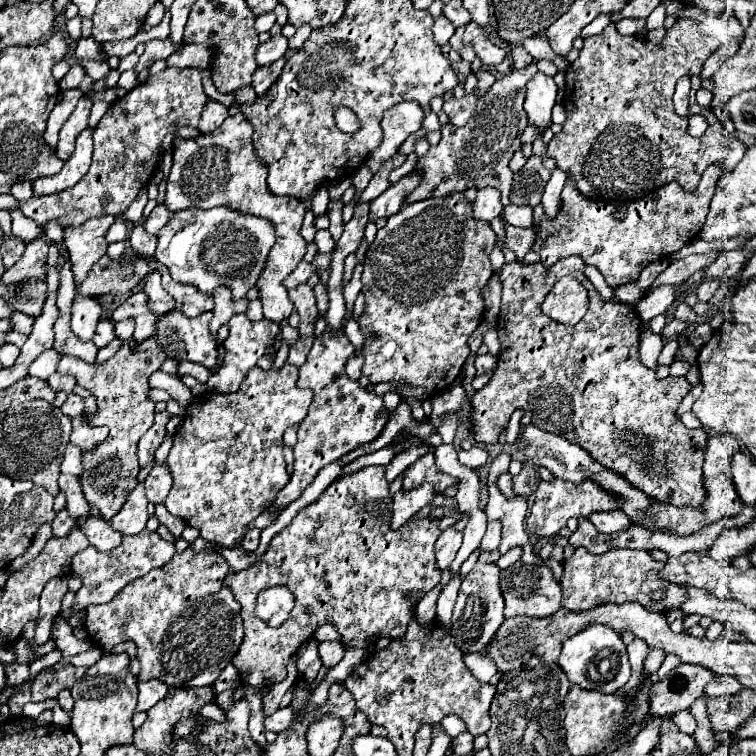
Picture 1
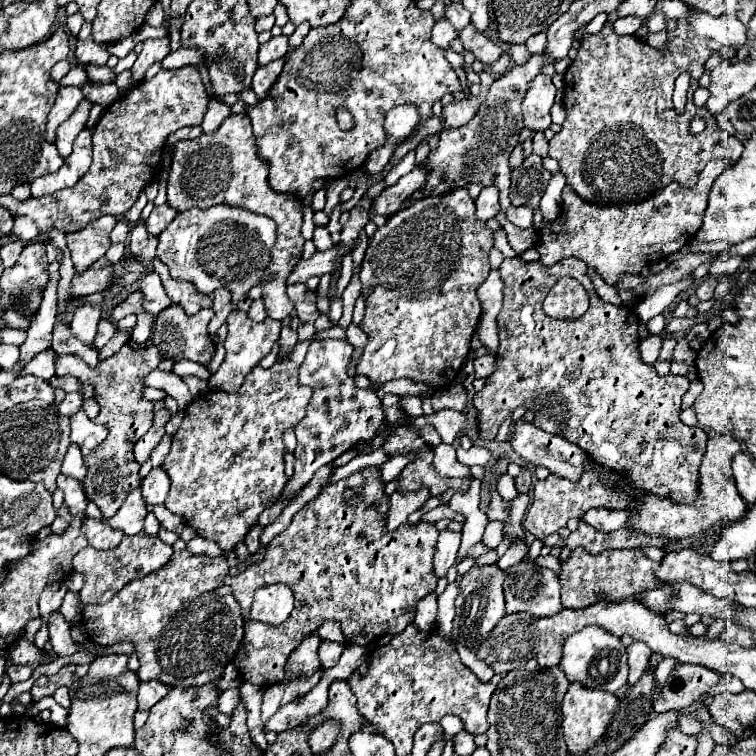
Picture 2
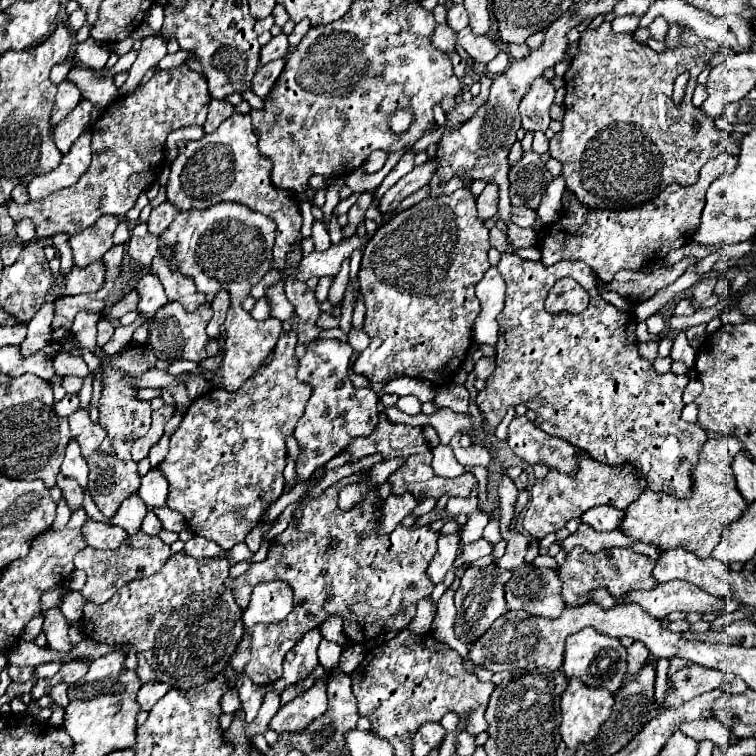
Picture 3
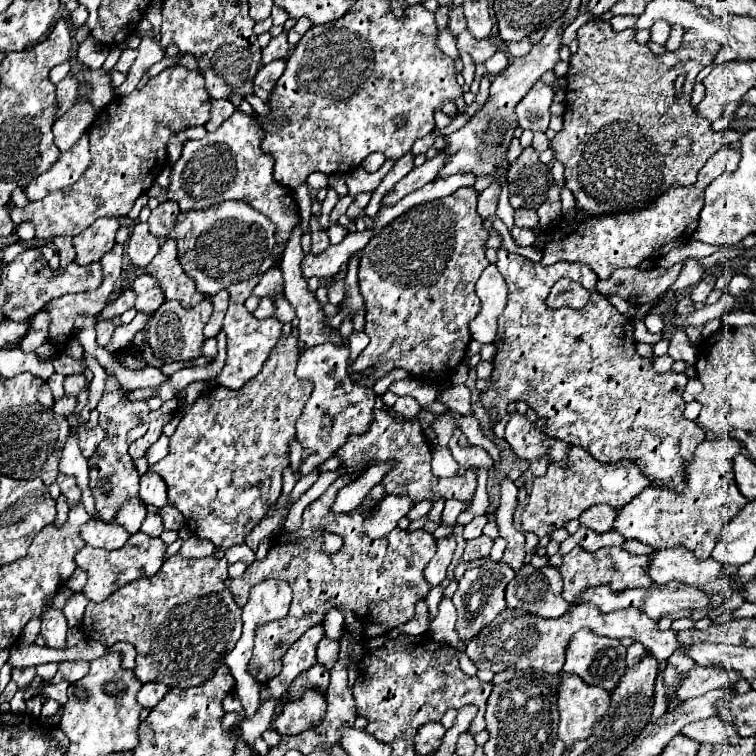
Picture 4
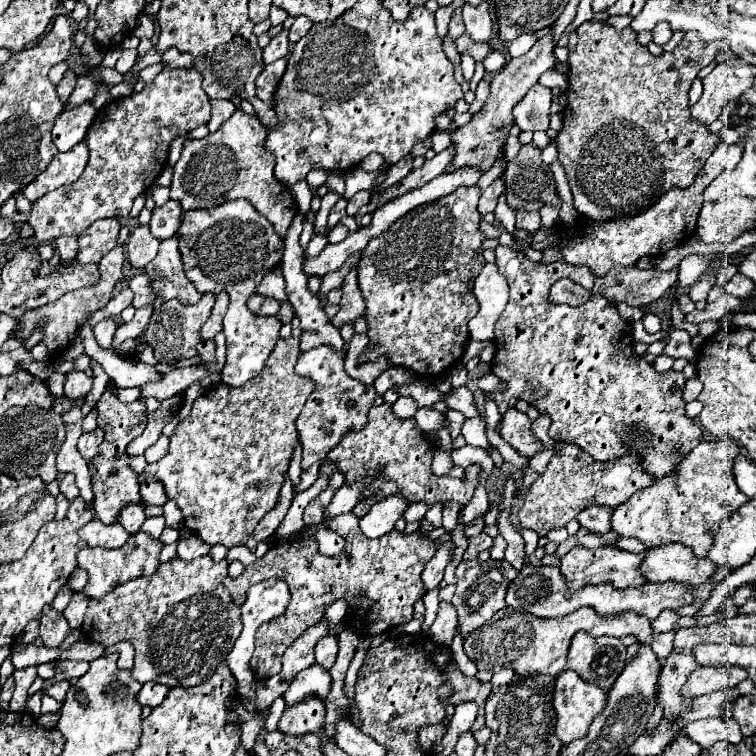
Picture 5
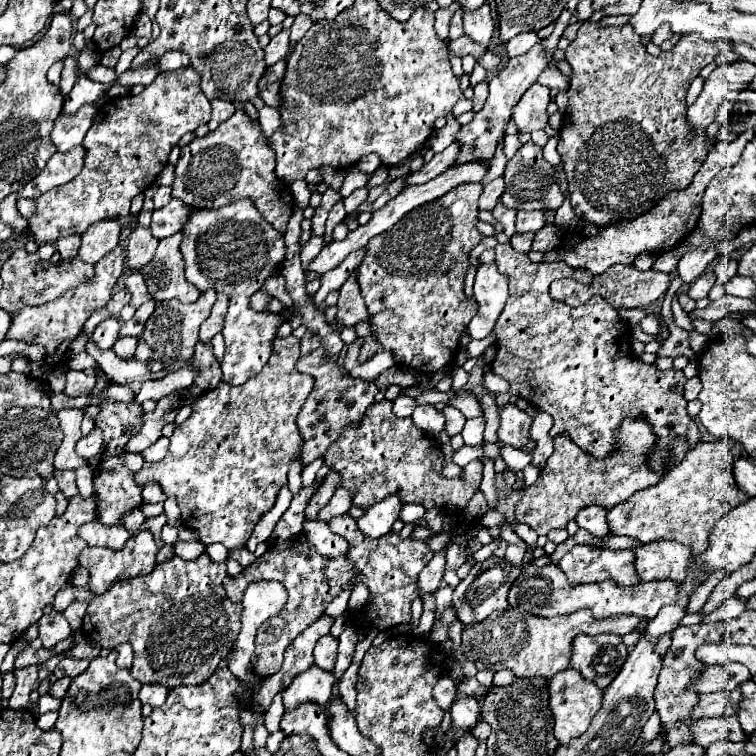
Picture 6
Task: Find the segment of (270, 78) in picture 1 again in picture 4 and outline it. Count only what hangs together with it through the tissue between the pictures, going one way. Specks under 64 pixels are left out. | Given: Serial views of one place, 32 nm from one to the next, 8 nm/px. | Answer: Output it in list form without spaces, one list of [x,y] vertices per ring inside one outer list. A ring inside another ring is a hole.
[[[284,58],[282,60],[274,60],[272,64],[266,64],[266,66],[260,68],[260,72],[256,74],[256,80],[254,80],[254,88],[256,88],[254,94],[260,100],[264,100],[264,102],[270,100],[270,94],[272,94],[272,90],[276,86],[278,78],[282,76],[284,68],[286,68],[286,60]]]

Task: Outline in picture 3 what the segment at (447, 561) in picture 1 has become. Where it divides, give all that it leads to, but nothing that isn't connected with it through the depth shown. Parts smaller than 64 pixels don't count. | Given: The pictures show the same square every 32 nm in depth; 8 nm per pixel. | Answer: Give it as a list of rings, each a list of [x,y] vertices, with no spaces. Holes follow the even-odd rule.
[[[446,534],[438,538],[438,552],[434,554],[430,566],[428,566],[428,578],[434,584],[440,584],[444,580],[444,576],[448,574],[454,558],[456,558],[456,550],[458,550],[458,534]]]

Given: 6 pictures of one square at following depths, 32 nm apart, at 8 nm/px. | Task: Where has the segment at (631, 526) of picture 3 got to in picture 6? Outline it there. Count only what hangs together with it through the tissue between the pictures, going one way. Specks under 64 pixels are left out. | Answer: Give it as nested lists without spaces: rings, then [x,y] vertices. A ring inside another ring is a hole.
[[[720,438],[714,442],[702,442],[686,460],[682,460],[672,472],[668,472],[658,484],[632,494],[624,504],[608,510],[608,528],[612,534],[632,536],[640,542],[646,540],[678,540],[692,548],[692,552],[702,552],[708,544],[708,528],[728,508],[748,500],[748,496],[736,486],[734,462],[740,458],[740,446],[734,440]]]

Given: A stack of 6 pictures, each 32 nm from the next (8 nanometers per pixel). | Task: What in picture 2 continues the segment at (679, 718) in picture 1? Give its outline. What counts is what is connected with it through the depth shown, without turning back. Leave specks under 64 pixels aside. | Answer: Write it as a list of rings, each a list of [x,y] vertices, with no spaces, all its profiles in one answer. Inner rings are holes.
[[[680,718],[680,726],[678,726],[686,736],[694,736],[694,738],[698,738],[700,736],[700,732],[702,732],[702,722],[698,722],[698,720],[692,720],[692,718]]]

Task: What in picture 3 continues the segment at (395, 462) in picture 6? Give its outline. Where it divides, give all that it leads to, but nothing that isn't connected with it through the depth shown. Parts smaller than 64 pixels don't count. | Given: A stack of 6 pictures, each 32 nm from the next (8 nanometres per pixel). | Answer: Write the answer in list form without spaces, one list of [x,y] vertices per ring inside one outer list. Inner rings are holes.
[[[384,412],[378,414],[378,424],[376,428],[372,430],[370,436],[360,436],[360,438],[354,438],[346,448],[344,452],[350,456],[350,462],[352,460],[360,460],[364,456],[374,456],[374,454],[380,454],[384,460],[390,460],[390,458],[402,458],[404,464],[388,478],[388,484],[392,488],[392,494],[412,494],[416,496],[416,500],[424,500],[424,498],[440,498],[444,494],[448,496],[456,496],[456,498],[468,498],[470,492],[474,490],[476,486],[476,478],[472,472],[466,472],[458,478],[440,478],[432,472],[432,448],[428,446],[424,434],[422,434],[422,428],[420,426],[408,426],[408,424],[394,424],[388,420],[388,416]]]

